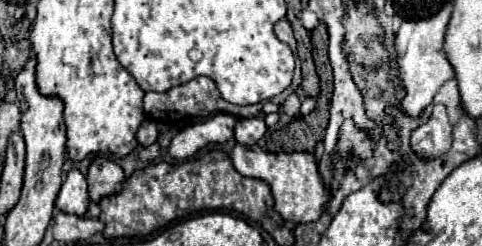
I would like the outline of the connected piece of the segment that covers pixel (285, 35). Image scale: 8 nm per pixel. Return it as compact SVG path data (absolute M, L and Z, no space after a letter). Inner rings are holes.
M280 19L276 25L274 25L274 33L276 37L280 37L280 41L288 43L292 49L296 49L296 39L292 35L292 27L288 23L288 19Z

